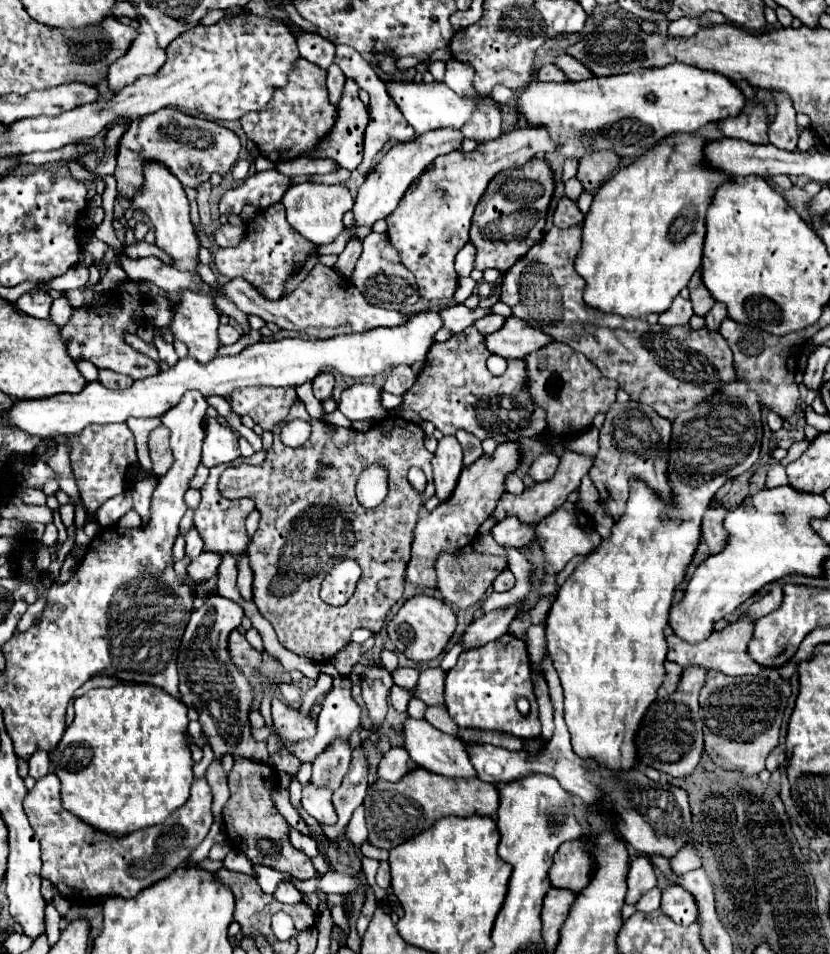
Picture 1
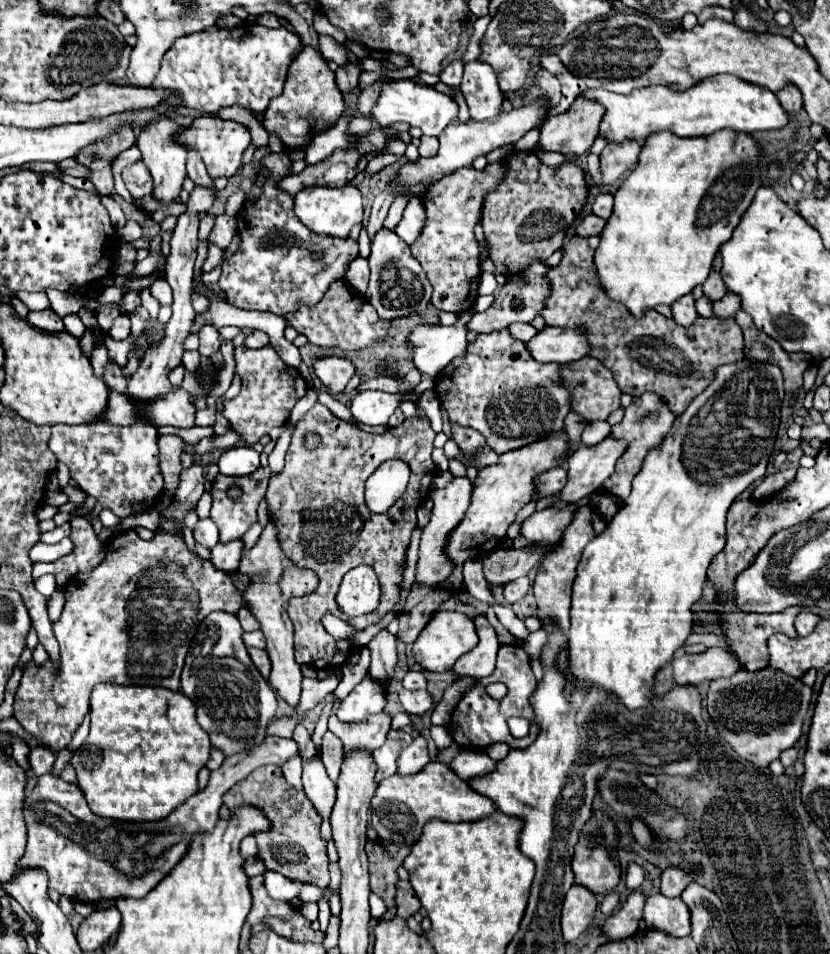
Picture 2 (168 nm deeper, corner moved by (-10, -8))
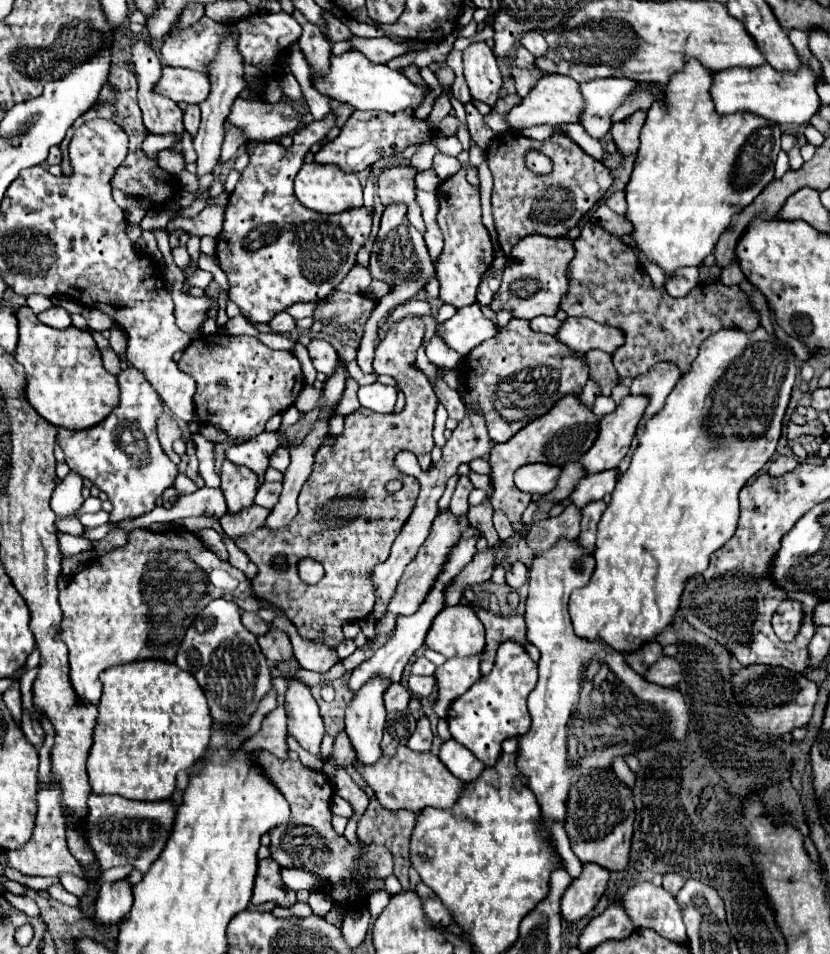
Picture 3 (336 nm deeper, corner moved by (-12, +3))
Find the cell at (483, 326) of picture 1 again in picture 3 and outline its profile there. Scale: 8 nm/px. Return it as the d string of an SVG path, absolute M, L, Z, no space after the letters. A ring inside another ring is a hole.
M542 315L542 317L534 317L534 319L530 321L530 325L532 325L532 331L554 335L554 333L560 331L562 321L556 319L556 317L544 317L544 315Z

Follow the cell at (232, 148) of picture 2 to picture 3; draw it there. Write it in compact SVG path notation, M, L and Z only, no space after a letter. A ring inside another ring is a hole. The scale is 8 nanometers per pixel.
M238 97L232 105L230 123L240 127L250 141L270 141L290 135L300 127L300 113L292 103L268 103L260 99Z

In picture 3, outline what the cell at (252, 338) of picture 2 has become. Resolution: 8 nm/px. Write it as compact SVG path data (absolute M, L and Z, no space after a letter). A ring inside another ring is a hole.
M280 313L280 315L274 317L270 327L272 327L274 333L290 333L290 331L296 329L296 319L292 315L288 315L288 313Z

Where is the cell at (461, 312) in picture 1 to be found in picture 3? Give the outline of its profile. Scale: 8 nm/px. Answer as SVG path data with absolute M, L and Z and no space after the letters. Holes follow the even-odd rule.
M528 235L518 241L510 255L508 267L502 275L502 285L490 303L494 311L508 309L514 317L534 319L538 315L556 315L562 299L568 293L568 265L574 259L574 245L564 237L546 237L546 235Z

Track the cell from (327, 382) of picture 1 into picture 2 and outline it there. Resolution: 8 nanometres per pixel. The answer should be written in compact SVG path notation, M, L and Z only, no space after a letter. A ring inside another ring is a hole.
M322 358L314 362L314 372L332 396L340 394L354 376L354 366L346 358Z

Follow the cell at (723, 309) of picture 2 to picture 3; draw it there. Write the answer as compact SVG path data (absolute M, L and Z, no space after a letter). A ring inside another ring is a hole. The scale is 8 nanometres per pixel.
M734 259L730 265L722 267L720 281L722 281L724 285L738 285L738 283L742 281L742 277L744 277L744 273L742 273L742 269L740 269L740 263L738 263L738 259Z

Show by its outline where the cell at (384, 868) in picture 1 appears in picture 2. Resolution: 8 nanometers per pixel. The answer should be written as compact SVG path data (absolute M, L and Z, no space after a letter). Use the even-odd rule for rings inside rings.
M398 880L396 904L398 904L398 916L402 916L402 918L410 918L412 914L416 914L420 910L420 902L416 900L416 894L406 880Z

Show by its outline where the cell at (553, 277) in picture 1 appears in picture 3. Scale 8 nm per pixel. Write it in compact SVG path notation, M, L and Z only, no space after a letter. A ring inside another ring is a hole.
M596 223L582 227L574 247L576 257L568 269L570 289L562 311L574 317L590 317L624 331L626 343L612 355L620 377L638 377L660 363L660 359L676 363L682 373L688 373L706 337L734 325L752 331L760 323L760 315L752 309L750 297L738 285L726 287L720 281L700 283L682 299L674 299L654 287L652 295L652 279L638 263L634 249Z

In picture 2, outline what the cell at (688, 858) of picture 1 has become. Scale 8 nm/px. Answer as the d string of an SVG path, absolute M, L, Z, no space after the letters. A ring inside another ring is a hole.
M666 868L666 870L662 872L660 892L662 892L664 896L674 898L674 896L680 896L680 892L682 892L690 882L694 882L694 878L692 878L686 870L682 870L682 868Z

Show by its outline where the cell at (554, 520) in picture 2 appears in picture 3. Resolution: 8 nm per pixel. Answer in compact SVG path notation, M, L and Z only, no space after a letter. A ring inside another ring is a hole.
M618 469L586 475L584 481L580 481L580 485L576 487L576 493L572 493L570 499L582 509L590 501L602 499L606 493L612 493L614 485L616 485L616 477L618 477Z

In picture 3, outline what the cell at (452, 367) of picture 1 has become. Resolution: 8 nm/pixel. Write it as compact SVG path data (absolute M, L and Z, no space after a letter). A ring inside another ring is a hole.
M512 319L508 327L500 327L500 333L484 343L480 343L468 357L466 357L466 373L464 373L464 385L466 385L466 407L476 407L486 419L488 435L494 443L506 443L510 437L514 437L522 427L532 423L534 419L546 415L558 399L572 393L582 393L584 385L588 381L588 363L586 357L572 351L564 343L560 343L552 335L534 333L530 329L530 321L524 319Z

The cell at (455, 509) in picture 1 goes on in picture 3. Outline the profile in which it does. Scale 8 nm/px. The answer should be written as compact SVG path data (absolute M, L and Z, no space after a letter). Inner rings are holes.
M564 397L556 403L556 409L552 409L552 413L546 413L532 421L532 425L524 427L516 437L512 437L512 441L506 443L496 443L490 451L490 459L488 463L492 465L492 507L494 509L502 509L510 523L520 523L524 509L530 503L530 495L520 493L512 481L512 473L516 467L526 465L526 463L554 463L558 467L570 463L570 461L578 461L596 441L598 437L598 417L592 413L590 407L586 407L580 397ZM550 441L552 441L552 453L550 453Z

